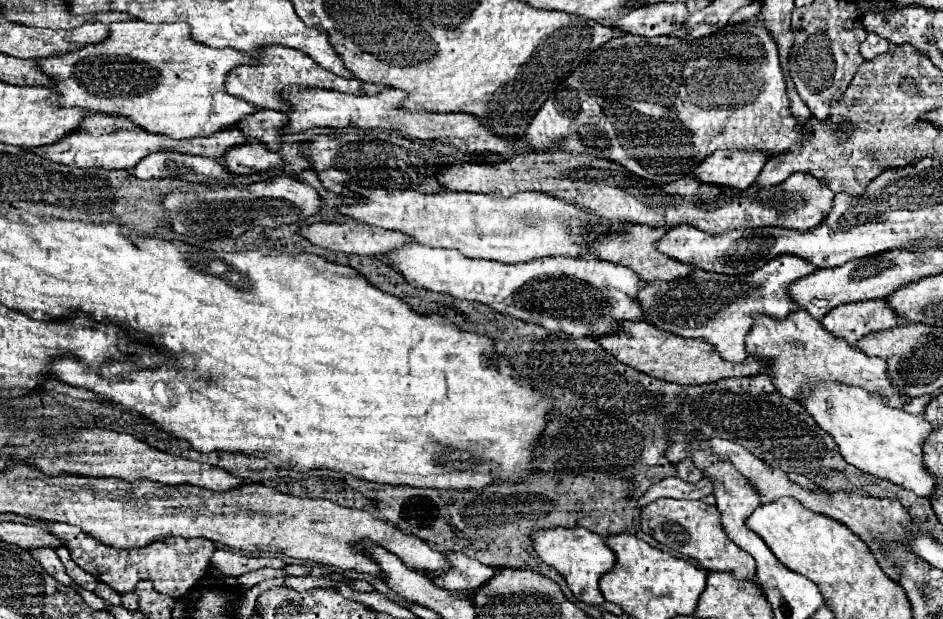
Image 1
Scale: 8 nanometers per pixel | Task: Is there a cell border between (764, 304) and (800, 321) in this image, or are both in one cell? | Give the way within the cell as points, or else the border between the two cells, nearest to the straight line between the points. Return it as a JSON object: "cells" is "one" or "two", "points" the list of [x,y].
{"cells":"two","points":[[752,358],[751,354],[748,354],[746,350],[745,339],[754,325],[755,315],[768,316],[771,319],[784,321],[788,316],[801,309]]}

